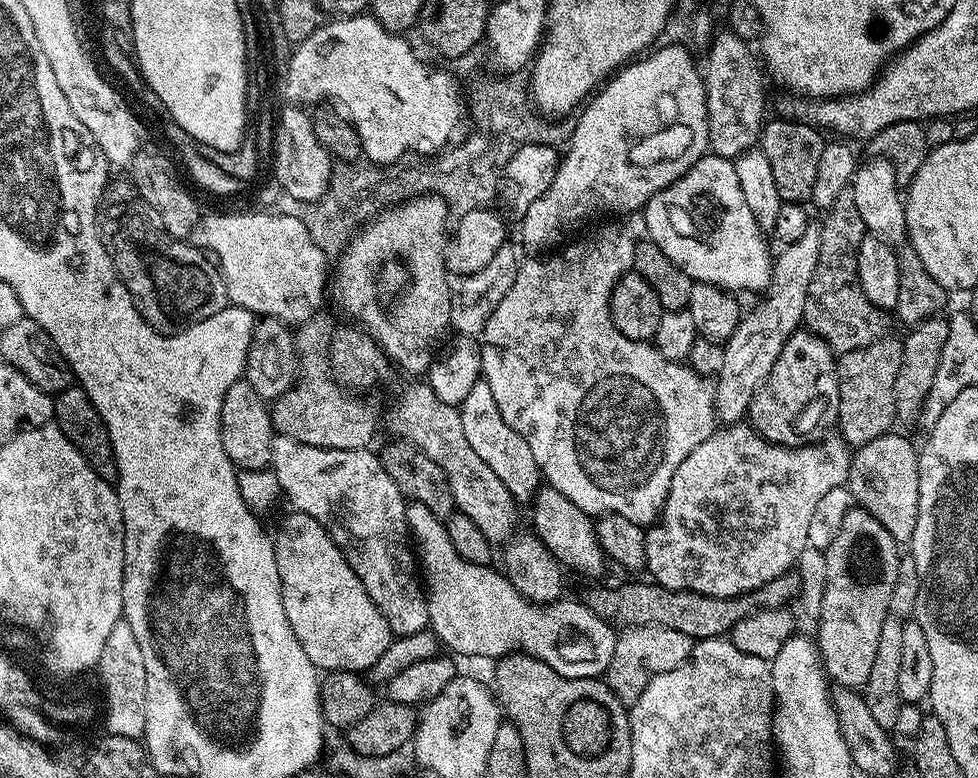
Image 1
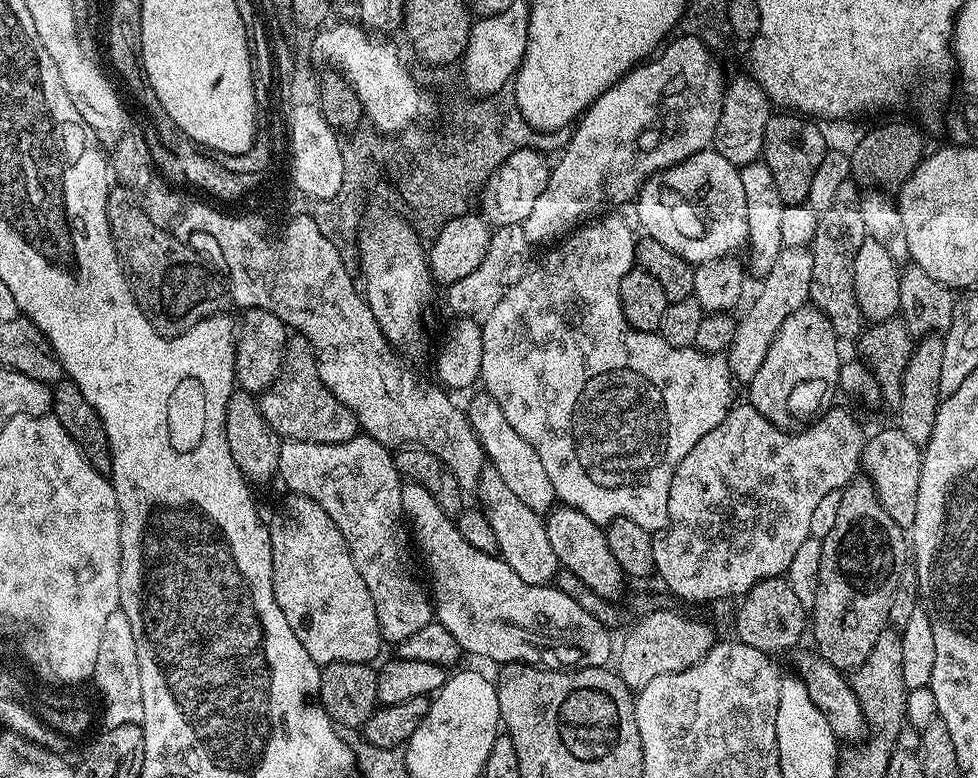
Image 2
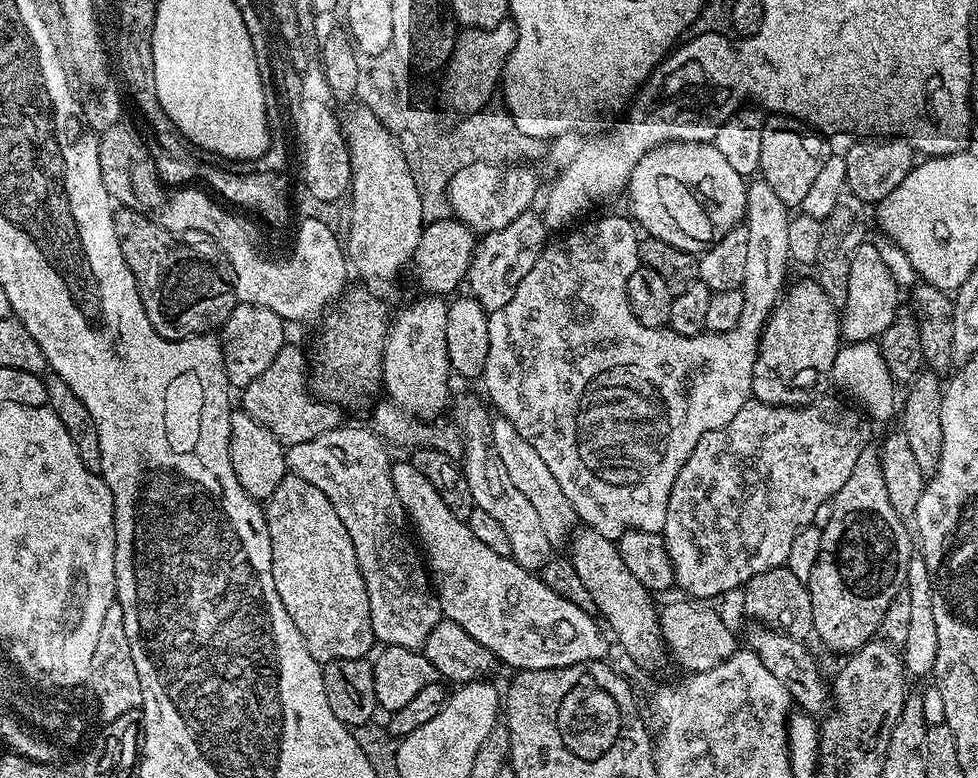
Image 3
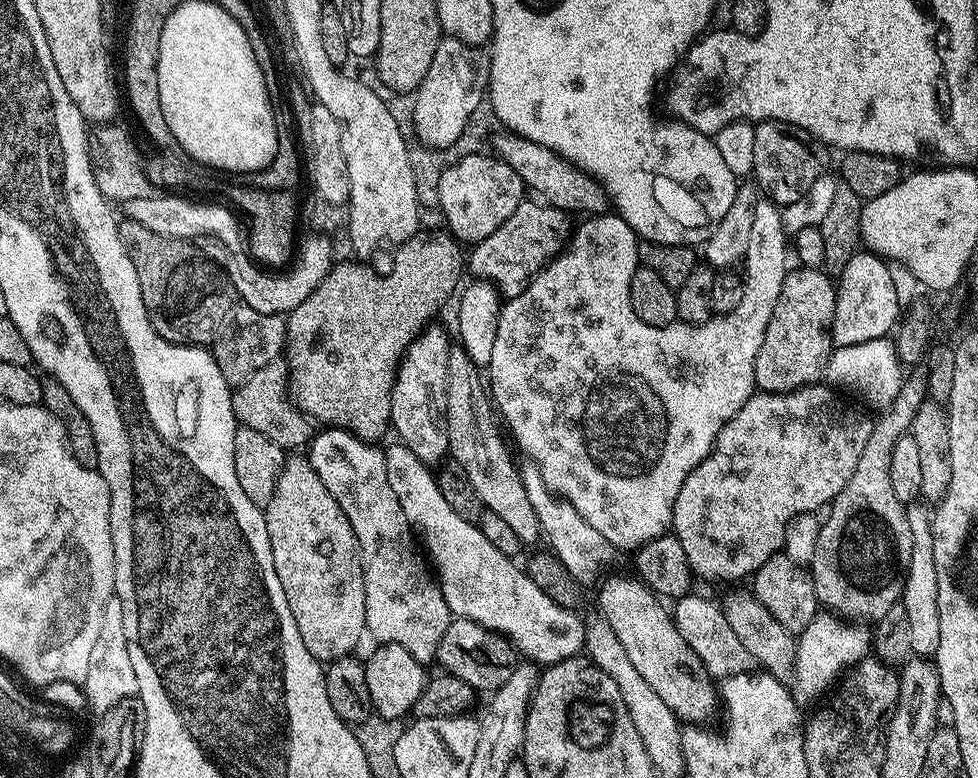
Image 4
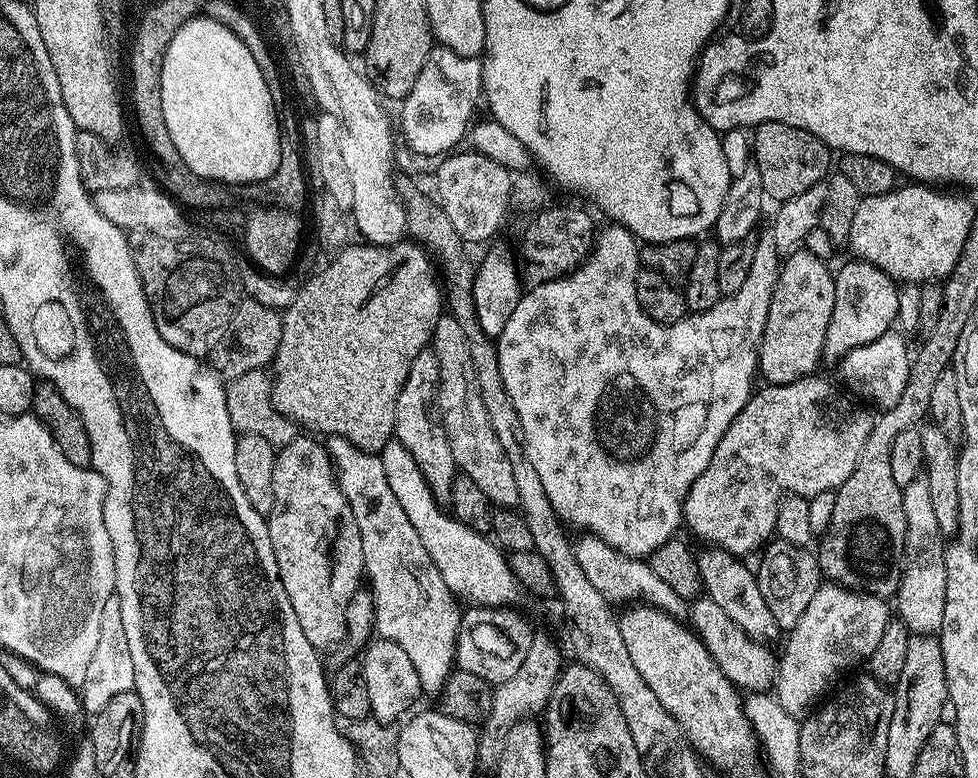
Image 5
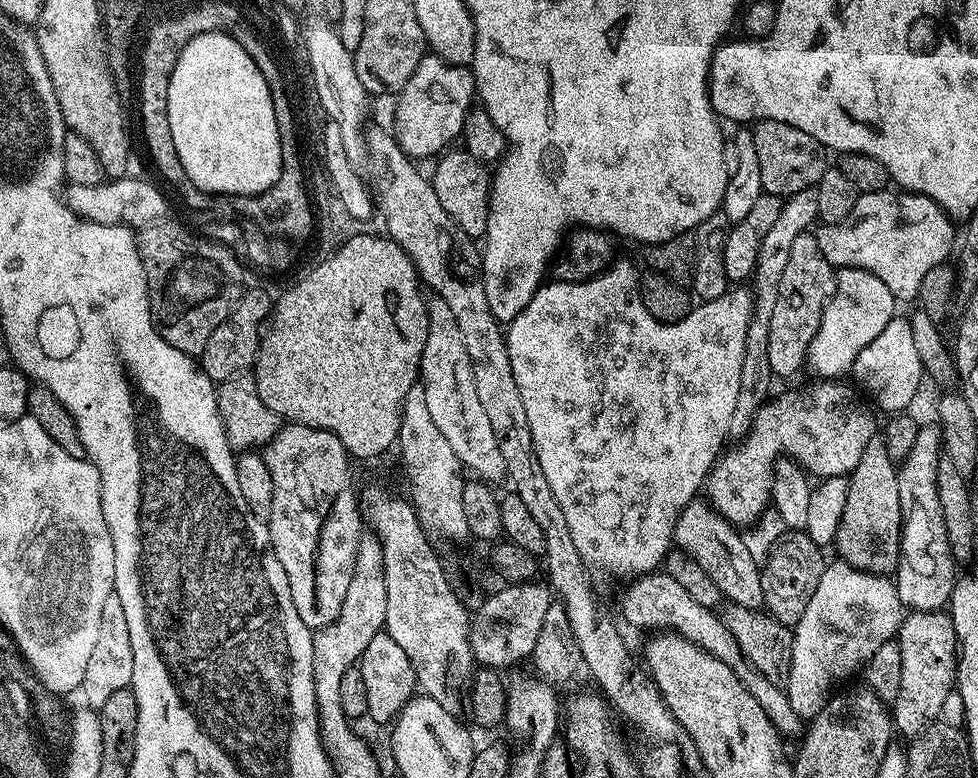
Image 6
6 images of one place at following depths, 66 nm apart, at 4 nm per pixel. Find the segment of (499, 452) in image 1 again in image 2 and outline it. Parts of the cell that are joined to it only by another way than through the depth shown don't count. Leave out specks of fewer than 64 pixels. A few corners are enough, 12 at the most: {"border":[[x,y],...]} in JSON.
{"border":[[489,392],[466,413],[487,463],[530,510],[557,503],[538,450]]}

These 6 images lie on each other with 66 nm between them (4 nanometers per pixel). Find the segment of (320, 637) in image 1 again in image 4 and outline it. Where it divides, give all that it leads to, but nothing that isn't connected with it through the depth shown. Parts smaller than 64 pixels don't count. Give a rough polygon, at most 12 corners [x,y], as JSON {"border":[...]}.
{"border":[[303,455],[263,509],[314,659],[366,636],[358,538]]}

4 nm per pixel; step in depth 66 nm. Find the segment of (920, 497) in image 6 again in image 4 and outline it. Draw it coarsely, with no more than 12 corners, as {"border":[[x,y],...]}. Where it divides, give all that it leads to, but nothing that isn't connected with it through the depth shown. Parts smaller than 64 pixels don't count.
{"border":[[907,505],[912,553],[902,602],[913,657],[938,650],[930,512]]}

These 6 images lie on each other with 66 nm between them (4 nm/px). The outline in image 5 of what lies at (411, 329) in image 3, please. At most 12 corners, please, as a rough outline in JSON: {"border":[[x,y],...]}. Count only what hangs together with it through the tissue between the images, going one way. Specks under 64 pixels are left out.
{"border":[[419,352],[398,394],[395,439],[436,499],[458,475],[434,413],[436,353]]}

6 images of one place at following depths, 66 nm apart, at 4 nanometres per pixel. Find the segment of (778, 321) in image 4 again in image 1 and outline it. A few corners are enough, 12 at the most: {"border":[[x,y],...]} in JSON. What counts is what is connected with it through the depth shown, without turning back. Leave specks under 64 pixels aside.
{"border":[[797,330],[748,407],[772,444],[799,448],[833,411],[836,362]]}

